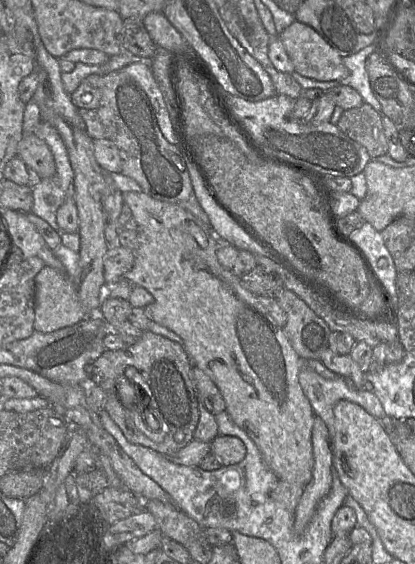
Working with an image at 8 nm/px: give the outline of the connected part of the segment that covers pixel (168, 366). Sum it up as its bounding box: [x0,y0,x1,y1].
[87,330,200,456]

